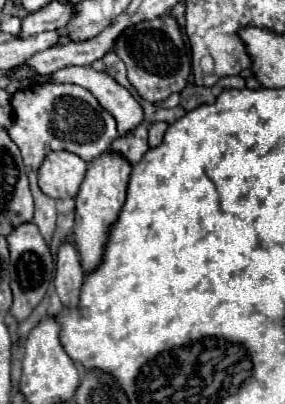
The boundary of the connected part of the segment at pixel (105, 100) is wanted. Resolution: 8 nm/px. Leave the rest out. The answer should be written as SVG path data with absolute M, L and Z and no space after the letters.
M64 67L60 71L52 73L50 77L36 75L32 79L32 83L34 81L36 83L48 83L48 81L74 83L74 85L88 89L100 101L100 105L116 119L120 135L128 135L144 121L142 107L130 95L130 91L126 91L110 75L106 75L104 71L98 71L94 67Z

